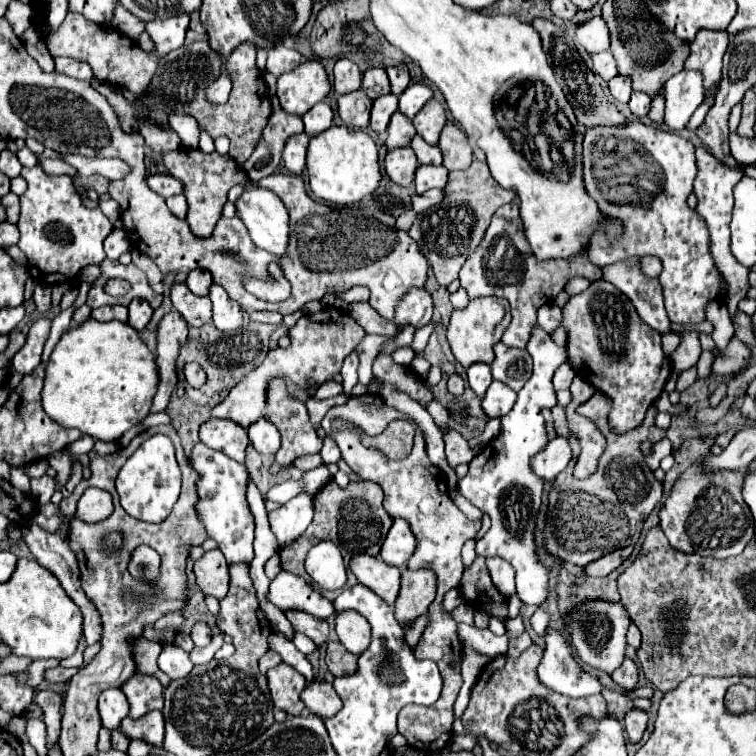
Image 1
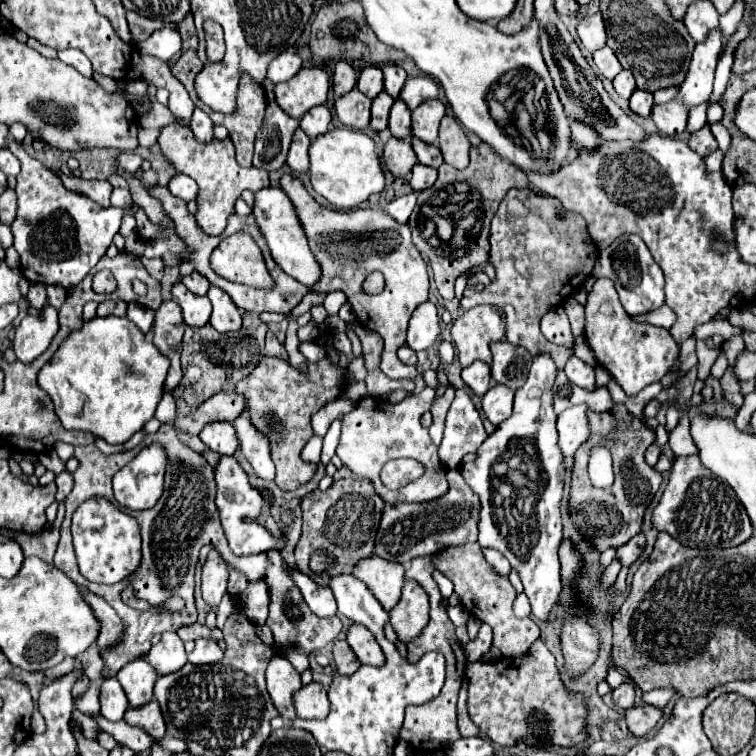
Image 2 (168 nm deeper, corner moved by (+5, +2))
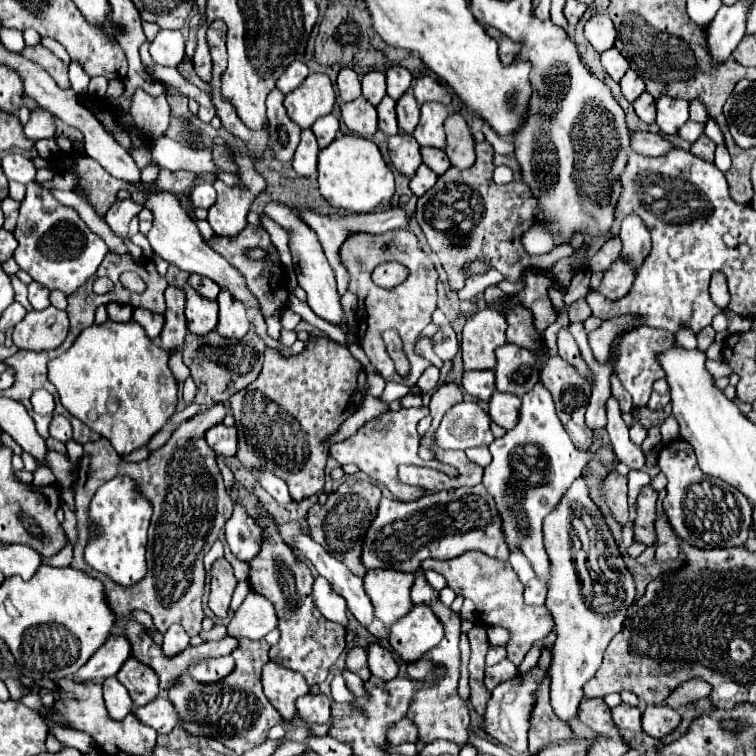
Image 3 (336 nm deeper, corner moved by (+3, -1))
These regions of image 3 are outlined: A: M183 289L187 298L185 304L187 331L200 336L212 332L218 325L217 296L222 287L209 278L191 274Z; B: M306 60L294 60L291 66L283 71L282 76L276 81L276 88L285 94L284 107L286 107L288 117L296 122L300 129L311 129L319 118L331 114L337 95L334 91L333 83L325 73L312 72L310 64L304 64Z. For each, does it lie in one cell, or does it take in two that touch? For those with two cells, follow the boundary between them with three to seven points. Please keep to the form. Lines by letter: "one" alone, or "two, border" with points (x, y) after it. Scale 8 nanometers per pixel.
A: two, border (187, 284), (202, 296), (216, 301)
B: two, border (312, 72), (293, 90), (285, 94)

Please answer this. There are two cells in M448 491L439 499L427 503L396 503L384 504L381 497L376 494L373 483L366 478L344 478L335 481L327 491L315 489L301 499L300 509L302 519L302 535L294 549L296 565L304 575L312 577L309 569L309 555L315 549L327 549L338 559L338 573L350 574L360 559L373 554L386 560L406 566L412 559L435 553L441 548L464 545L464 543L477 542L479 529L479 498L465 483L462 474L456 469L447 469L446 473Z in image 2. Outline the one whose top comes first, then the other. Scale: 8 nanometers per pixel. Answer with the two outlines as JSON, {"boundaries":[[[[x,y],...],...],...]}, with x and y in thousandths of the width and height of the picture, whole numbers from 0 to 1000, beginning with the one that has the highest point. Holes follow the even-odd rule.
{"boundaries":[[[[591,620],[593,649],[581,660],[565,665],[509,667],[493,733],[537,749],[545,739],[575,731],[583,725],[631,717],[634,700],[634,659],[615,639],[603,620]]],[[[455,632],[443,636],[433,649],[417,647],[398,660],[399,708],[389,726],[392,747],[413,763],[409,734],[417,726],[433,726],[447,739],[447,758],[463,759],[476,739],[493,734],[509,667],[484,632]]]]}

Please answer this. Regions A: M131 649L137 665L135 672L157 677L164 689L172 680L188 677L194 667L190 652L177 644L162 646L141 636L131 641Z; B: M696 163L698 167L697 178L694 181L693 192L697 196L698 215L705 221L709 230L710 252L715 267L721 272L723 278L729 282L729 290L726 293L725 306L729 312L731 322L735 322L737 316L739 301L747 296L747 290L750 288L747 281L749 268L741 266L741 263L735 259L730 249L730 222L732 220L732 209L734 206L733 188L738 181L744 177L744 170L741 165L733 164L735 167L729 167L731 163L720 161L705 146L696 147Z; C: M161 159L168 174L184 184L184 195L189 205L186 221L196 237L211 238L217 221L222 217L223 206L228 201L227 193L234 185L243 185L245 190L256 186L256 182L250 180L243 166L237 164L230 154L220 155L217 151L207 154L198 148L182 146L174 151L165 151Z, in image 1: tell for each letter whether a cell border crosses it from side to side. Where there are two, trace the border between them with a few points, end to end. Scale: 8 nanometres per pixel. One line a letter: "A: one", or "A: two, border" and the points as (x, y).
A: two, border (163, 646), (158, 655), (157, 664), (171, 680)
B: one
C: one

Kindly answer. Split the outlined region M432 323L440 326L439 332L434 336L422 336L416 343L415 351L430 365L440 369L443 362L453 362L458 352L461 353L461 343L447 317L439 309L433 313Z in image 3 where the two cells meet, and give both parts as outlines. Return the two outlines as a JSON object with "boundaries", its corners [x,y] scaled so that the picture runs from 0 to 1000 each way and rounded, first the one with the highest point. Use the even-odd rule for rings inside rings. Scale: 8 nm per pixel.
{"boundaries":[[[[577,409],[573,414],[571,427],[582,431],[582,437],[573,444],[573,463],[586,479],[598,478],[610,467],[610,454],[603,439],[598,435],[595,426],[585,411]]],[[[569,442],[569,444],[558,444],[553,454],[550,454],[549,464],[553,467],[553,470],[558,471],[558,474],[566,476],[569,483],[574,484],[575,487],[585,487],[586,476],[579,474],[573,463],[571,442]]]]}

